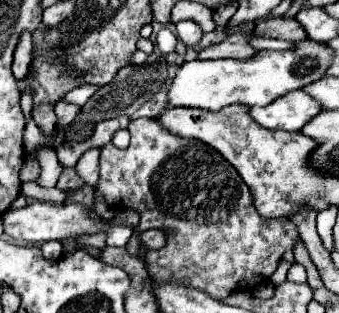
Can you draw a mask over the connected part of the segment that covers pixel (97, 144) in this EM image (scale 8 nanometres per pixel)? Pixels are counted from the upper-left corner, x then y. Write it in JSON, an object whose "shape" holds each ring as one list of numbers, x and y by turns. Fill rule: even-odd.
{"shape":[[119,116,119,118,111,118,111,120,105,120,105,122,99,122,99,124,95,126,95,132,93,132,87,140,79,142,79,152,83,154,85,150,91,150,91,148,103,148,105,144,111,142,111,136,113,136,117,130,127,128,129,122,131,122,131,120,129,120,127,116]]}

